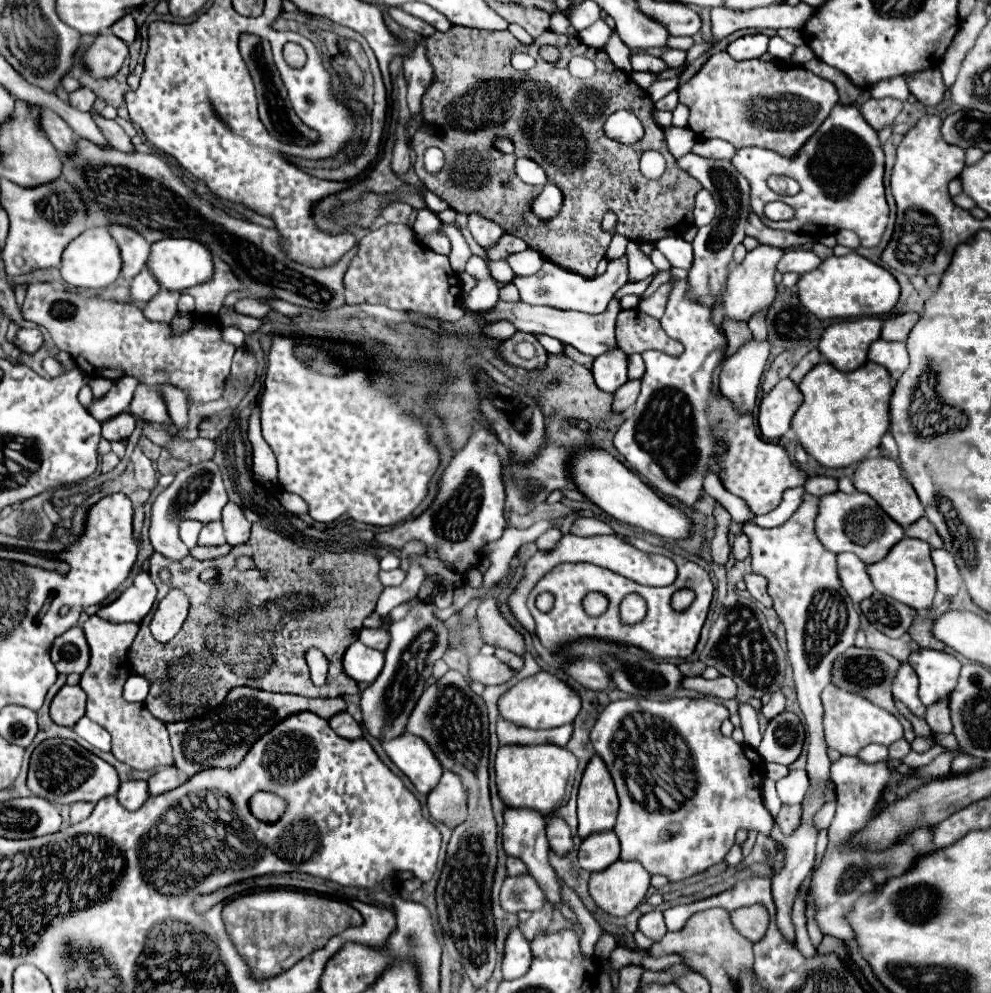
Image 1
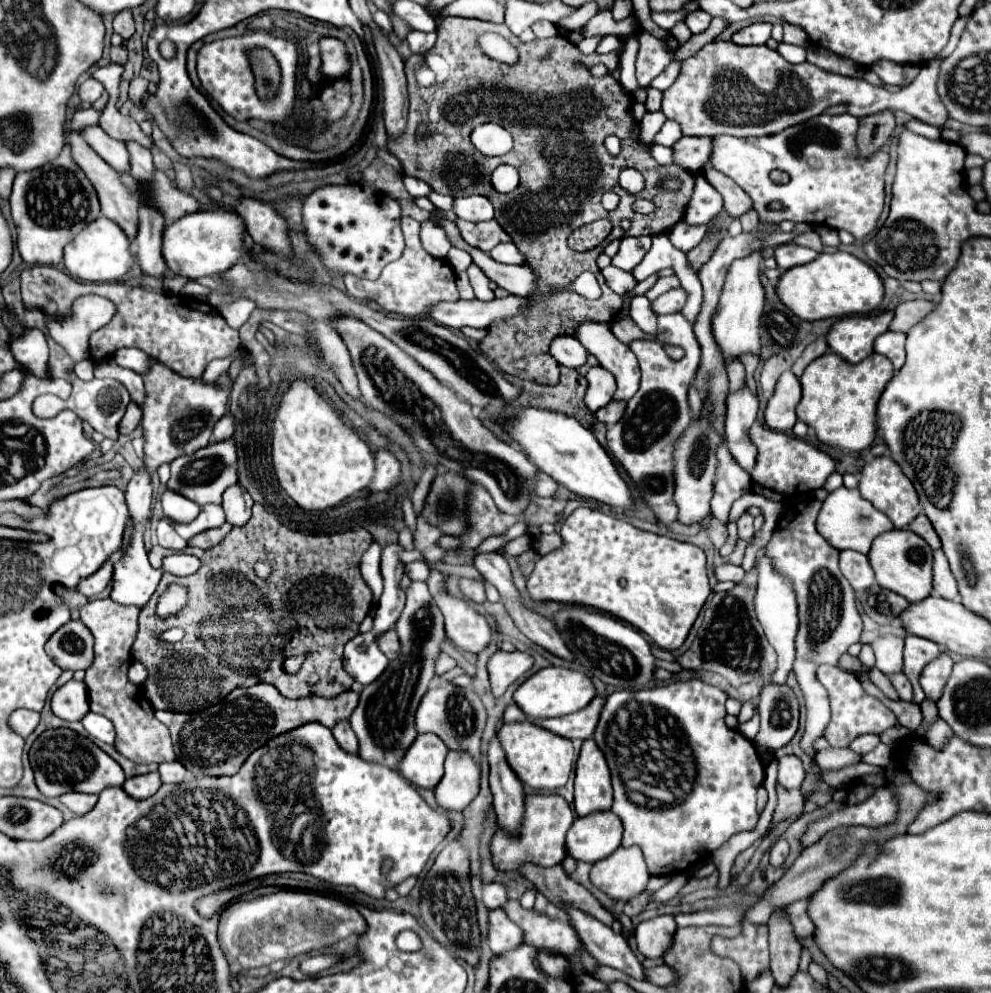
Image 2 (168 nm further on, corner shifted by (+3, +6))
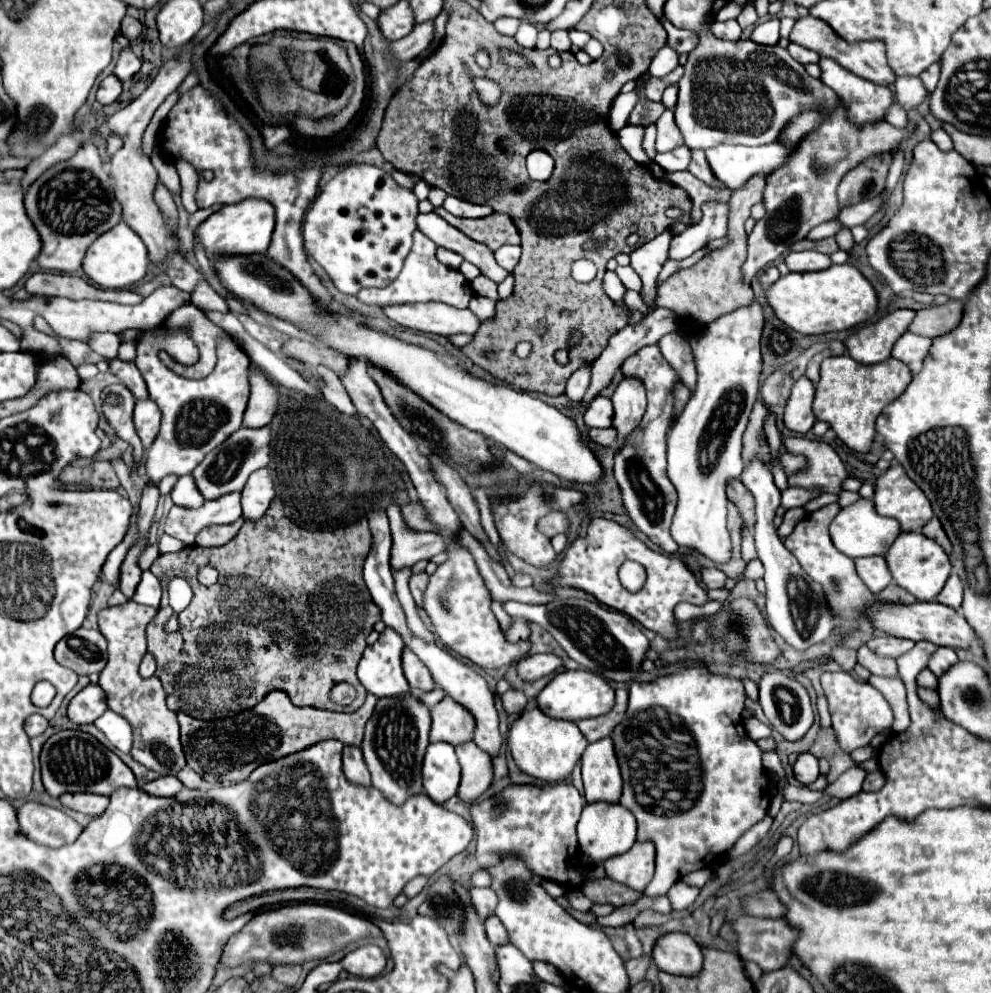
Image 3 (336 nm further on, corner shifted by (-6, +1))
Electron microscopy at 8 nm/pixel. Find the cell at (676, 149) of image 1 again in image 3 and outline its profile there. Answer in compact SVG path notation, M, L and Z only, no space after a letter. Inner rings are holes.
M664 111L662 117L656 121L656 129L658 129L658 137L656 137L658 153L666 153L666 151L672 151L672 149L684 145L682 133L674 121L674 111Z

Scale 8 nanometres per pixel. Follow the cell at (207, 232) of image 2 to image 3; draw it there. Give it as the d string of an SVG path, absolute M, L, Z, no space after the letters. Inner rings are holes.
M244 199L236 205L224 205L220 211L212 213L198 229L208 257L214 259L216 255L250 255L250 253L264 253L270 245L274 229L274 209L270 201L262 199Z

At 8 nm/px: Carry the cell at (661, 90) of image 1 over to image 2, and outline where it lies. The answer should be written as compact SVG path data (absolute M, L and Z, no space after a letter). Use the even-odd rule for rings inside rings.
M673 60L673 62L651 82L651 86L657 88L657 90L661 90L661 92L665 92L665 90L677 80L679 68L681 68L681 62L679 62L679 60Z

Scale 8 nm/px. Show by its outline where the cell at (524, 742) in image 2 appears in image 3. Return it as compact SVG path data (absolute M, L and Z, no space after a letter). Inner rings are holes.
M532 705L526 709L526 713L522 713L510 727L508 733L508 747L510 753L516 761L516 765L544 781L544 783L558 783L558 781L566 781L574 769L574 765L580 761L582 751L586 749L588 741L586 737L580 733L580 729L576 727L574 721L564 721L564 719L552 719L548 715L544 715L538 705Z

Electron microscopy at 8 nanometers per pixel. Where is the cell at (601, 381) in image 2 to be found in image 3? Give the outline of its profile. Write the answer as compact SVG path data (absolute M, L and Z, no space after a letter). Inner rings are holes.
M600 395L600 397L596 397L596 401L592 401L592 405L586 409L584 423L586 423L586 427L606 429L606 427L612 427L612 417L614 417L612 401Z

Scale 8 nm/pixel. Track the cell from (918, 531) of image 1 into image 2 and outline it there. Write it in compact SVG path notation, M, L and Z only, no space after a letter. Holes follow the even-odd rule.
M919 514L909 526L907 526L911 532L915 532L915 534L919 534L933 550L937 550L937 548L941 548L941 542L939 542L939 536L935 534L935 530L933 530L933 526L931 526L931 522L929 522L929 518L925 516L925 514Z

